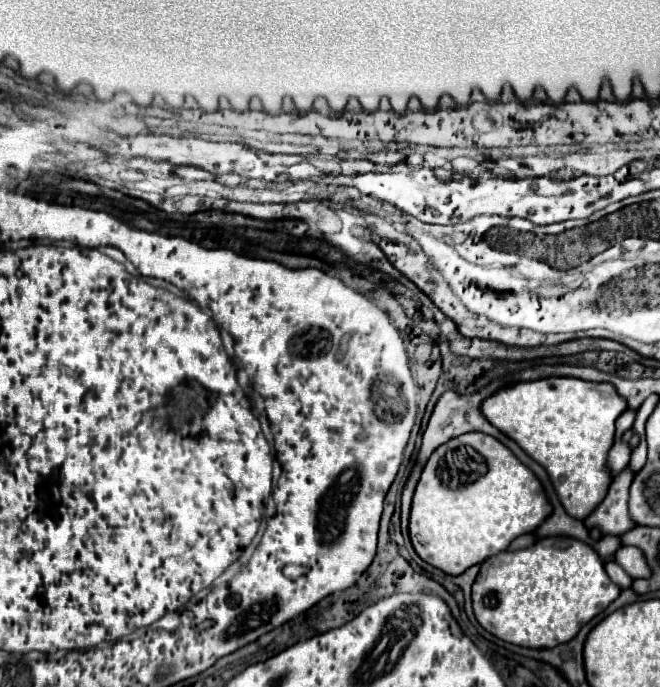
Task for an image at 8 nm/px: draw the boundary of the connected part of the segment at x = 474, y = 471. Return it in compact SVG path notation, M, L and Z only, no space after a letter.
M469 432L453 438L445 446L439 446L439 450L435 450L435 454L431 454L429 462L425 464L413 496L409 536L415 552L427 564L443 570L445 574L459 576L467 568L485 562L489 556L507 550L517 536L535 532L549 514L551 502L547 500L537 476L525 464L521 464L515 454L497 438L481 432Z

